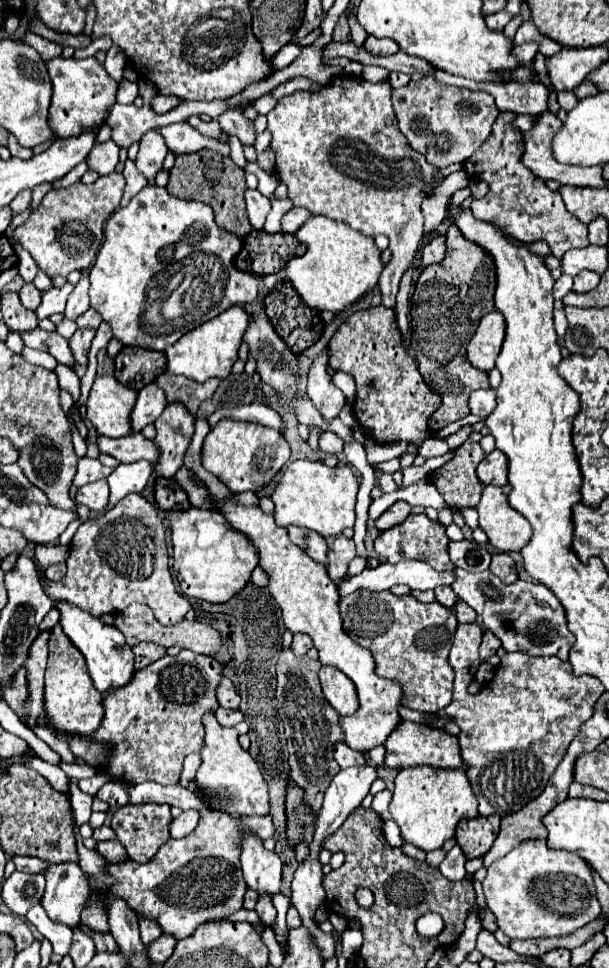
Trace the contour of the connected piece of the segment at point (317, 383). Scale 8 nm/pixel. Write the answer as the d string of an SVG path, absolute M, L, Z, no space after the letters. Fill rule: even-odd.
M327 349L317 355L315 363L309 369L307 375L307 395L311 401L319 407L319 411L325 415L325 419L339 417L339 411L345 405L345 395L333 385L331 375L327 375Z

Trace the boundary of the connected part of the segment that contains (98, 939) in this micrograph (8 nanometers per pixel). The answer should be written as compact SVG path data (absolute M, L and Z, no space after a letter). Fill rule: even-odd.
M79 923L79 925L75 925L75 927L93 939L93 943L95 943L97 951L117 951L117 949L119 949L119 947L117 947L117 943L113 943L113 935L93 931L91 927L87 927L87 925L83 925L83 923Z

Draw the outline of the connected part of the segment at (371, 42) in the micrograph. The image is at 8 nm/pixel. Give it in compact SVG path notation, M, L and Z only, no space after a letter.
M373 35L367 37L367 41L365 41L363 47L365 47L369 53L373 53L373 55L393 55L393 53L399 51L397 43L393 43L391 39L377 39L377 37L373 37Z

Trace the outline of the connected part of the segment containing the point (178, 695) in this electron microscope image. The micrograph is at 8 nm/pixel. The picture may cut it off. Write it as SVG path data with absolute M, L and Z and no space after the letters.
M185 649L177 657L165 655L153 661L151 665L137 669L127 685L111 689L103 701L105 717L99 729L89 735L91 741L109 745L109 759L105 759L99 771L109 773L113 781L123 781L127 785L141 781L155 781L159 785L177 785L183 759L193 751L201 751L201 739L203 739L201 715L205 711L215 711L219 707L215 689L223 677L221 671L223 667L213 657L197 655Z

